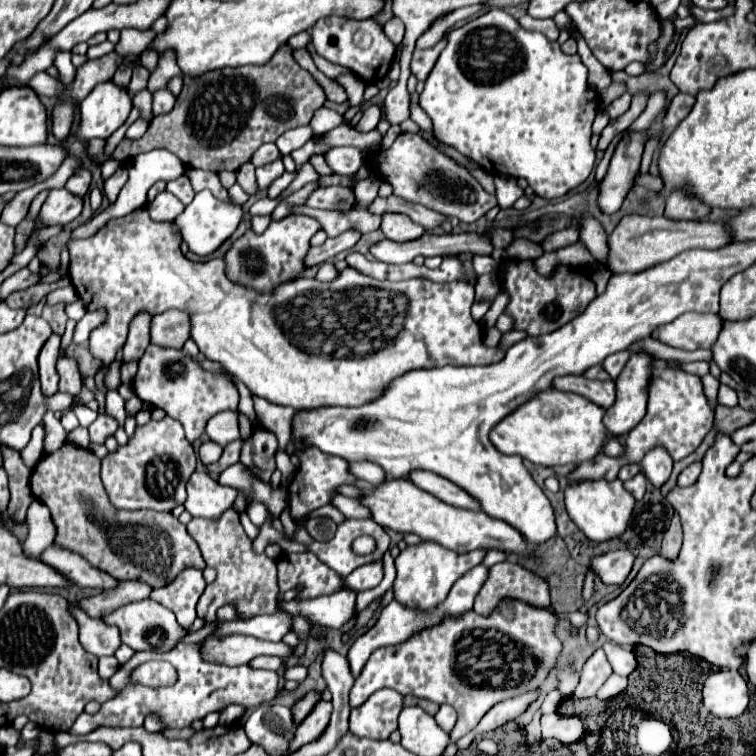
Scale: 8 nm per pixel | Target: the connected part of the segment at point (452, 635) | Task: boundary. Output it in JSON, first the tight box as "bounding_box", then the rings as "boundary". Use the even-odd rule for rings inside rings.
{"bounding_box":[349,600,562,742],"boundary":[[[506,600],[488,618],[466,612],[460,618],[444,620],[440,626],[414,634],[404,644],[374,650],[354,682],[349,704],[351,708],[359,707],[382,688],[404,690],[404,694],[450,704],[456,708],[458,715],[450,732],[450,742],[456,742],[468,734],[500,700],[540,688],[550,670],[556,666],[560,650],[562,644],[556,638],[554,612],[534,608],[518,600]],[[524,650],[532,654],[534,670],[530,670],[530,674],[520,668]]]}

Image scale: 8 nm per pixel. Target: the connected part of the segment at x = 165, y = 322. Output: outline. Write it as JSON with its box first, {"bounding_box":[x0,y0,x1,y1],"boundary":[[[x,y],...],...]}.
{"bounding_box":[152,310,190,348],"boundary":[[[168,310],[156,314],[152,320],[152,344],[164,348],[182,348],[184,342],[190,338],[190,320],[186,312]]]}

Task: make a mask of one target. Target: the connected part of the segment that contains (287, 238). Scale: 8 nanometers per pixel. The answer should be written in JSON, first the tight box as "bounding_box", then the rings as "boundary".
{"bounding_box":[224,214,320,292],"boundary":[[[292,214],[280,222],[270,222],[268,230],[260,236],[248,230],[242,238],[234,242],[234,246],[228,250],[224,258],[230,280],[256,288],[260,292],[272,292],[278,284],[292,280],[300,270],[304,270],[302,260],[310,248],[308,242],[320,228],[320,222],[310,216]]]}

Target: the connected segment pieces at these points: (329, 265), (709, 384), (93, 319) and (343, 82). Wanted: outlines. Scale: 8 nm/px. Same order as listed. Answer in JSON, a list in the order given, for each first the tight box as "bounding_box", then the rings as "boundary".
[{"bounding_box":[316,262,338,282],"boundary":[[[324,262],[316,274],[316,278],[322,282],[332,282],[336,276],[338,276],[338,270],[334,268],[334,262]]]},{"bounding_box":[702,374,720,408],"boundary":[[[712,374],[702,376],[702,382],[704,382],[704,392],[706,392],[710,404],[716,408],[716,394],[718,394],[718,384],[720,384],[720,382],[718,382]]]},{"bounding_box":[74,312,104,344],"boundary":[[[86,312],[84,318],[82,318],[82,320],[78,322],[78,326],[76,326],[74,342],[76,342],[76,344],[86,342],[88,336],[90,336],[90,332],[92,332],[94,328],[98,328],[102,322],[104,322],[104,312]]]},{"bounding_box":[336,74,364,106],"boundary":[[[340,74],[336,78],[336,82],[346,90],[350,106],[358,106],[360,100],[362,100],[362,92],[364,92],[362,90],[362,82],[356,76],[352,76],[352,74]]]}]

